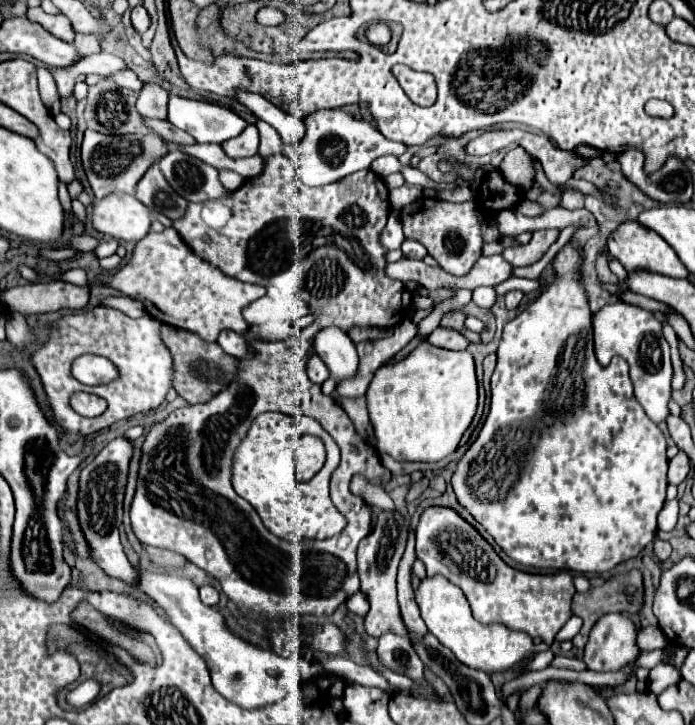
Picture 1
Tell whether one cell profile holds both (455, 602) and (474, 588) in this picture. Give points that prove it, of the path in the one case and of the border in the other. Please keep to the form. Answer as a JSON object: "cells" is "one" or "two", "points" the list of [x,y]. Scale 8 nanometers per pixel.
{"cells":"two","points":[[427,577],[443,575],[449,582],[459,586],[469,601],[473,618],[481,622],[481,624],[504,624],[511,630],[526,632],[533,639]]}

